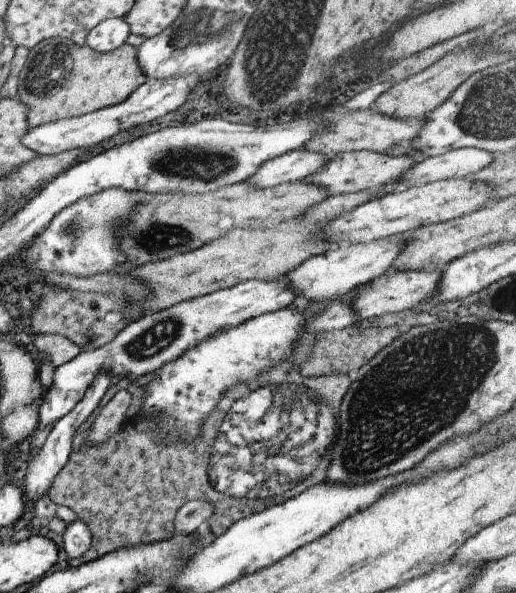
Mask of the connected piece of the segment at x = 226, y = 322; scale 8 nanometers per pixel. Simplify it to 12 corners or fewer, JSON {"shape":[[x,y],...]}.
{"shape":[[249,280],[141,316],[56,368],[39,428],[98,373],[147,375],[297,297]]}

